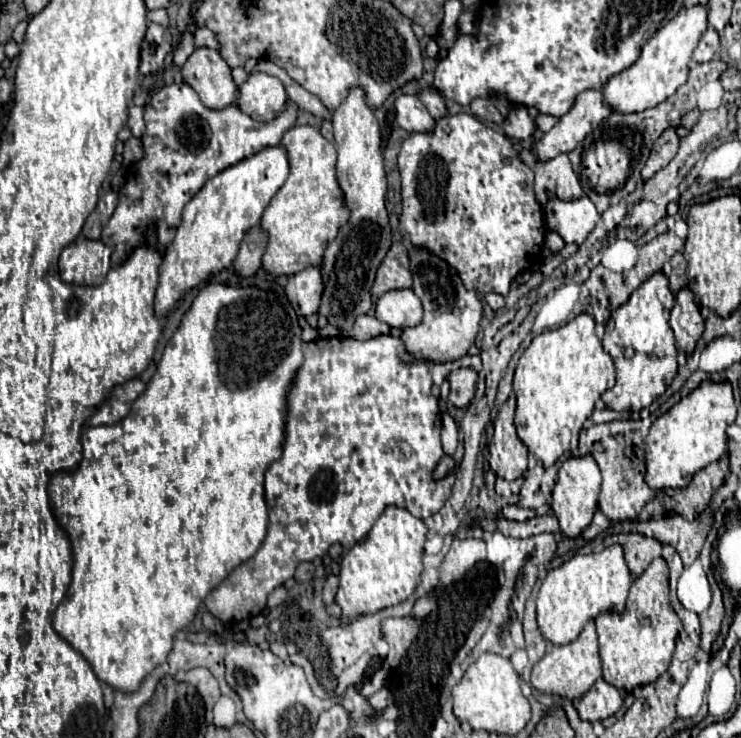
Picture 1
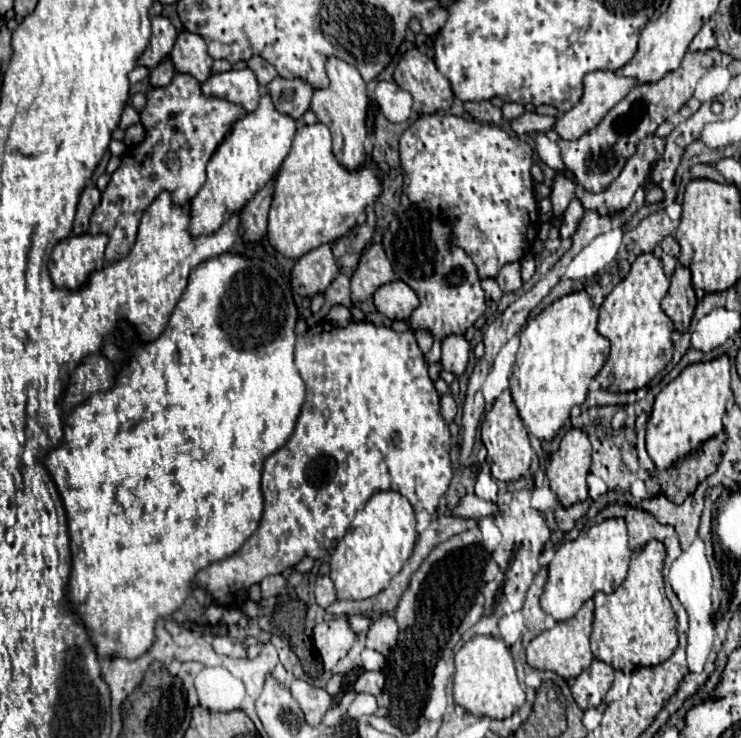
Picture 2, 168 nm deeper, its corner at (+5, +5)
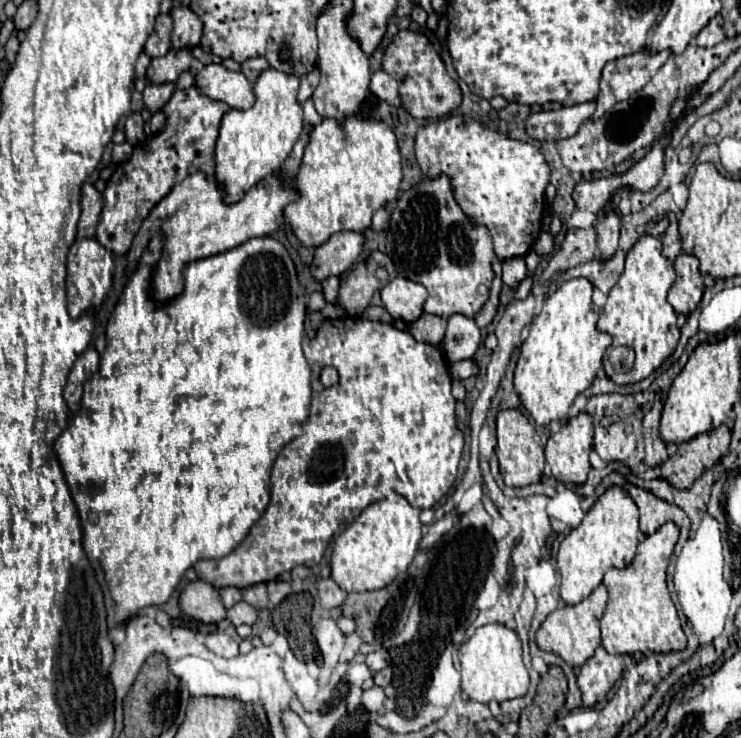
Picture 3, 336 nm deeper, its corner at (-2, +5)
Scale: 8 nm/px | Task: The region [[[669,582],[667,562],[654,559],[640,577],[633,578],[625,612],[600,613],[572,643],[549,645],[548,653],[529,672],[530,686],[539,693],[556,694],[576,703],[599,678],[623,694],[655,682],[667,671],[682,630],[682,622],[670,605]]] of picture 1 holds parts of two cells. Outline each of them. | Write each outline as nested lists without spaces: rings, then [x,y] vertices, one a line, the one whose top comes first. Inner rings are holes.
[[[663,558],[654,559],[640,577],[633,578],[625,612],[600,613],[594,619],[602,678],[623,694],[655,682],[671,663],[682,622],[670,605],[669,582],[667,562]]]
[[[594,620],[588,621],[579,637],[568,645],[549,645],[548,653],[543,655],[529,672],[530,686],[539,693],[561,696],[572,703],[584,697],[594,683],[602,678],[602,664],[598,649],[598,636]]]

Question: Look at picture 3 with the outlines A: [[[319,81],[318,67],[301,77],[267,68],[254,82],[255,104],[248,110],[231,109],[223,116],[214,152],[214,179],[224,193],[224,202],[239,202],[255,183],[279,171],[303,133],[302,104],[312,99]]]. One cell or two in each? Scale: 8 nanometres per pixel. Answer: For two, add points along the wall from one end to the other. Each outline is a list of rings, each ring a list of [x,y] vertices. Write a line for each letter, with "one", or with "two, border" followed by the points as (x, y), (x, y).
A: two, border (299, 77), (295, 98), (301, 105)

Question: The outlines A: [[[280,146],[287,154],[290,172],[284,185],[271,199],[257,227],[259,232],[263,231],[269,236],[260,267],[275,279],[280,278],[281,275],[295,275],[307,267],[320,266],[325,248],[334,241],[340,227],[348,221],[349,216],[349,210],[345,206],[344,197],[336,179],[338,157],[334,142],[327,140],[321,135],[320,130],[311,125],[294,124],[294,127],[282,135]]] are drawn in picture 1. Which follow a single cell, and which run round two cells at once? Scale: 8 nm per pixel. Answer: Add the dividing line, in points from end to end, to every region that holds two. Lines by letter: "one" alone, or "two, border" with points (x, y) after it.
A: one

